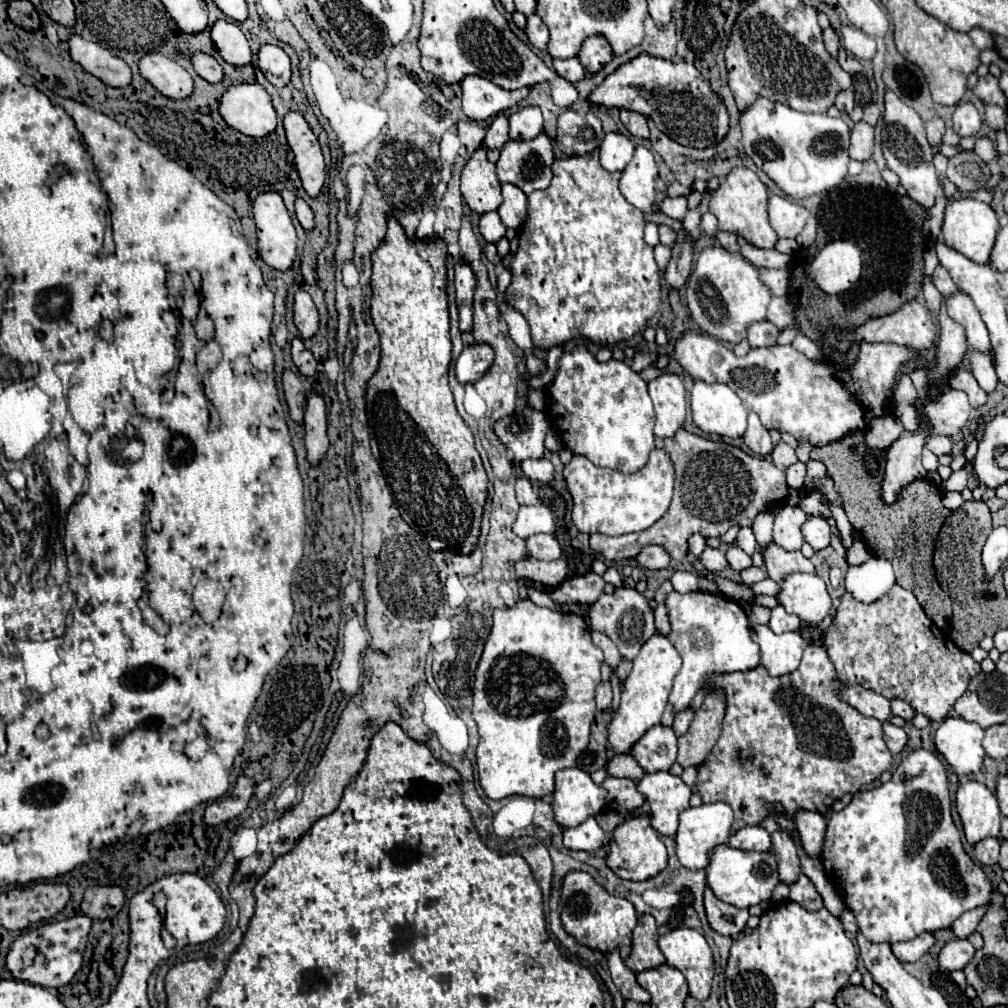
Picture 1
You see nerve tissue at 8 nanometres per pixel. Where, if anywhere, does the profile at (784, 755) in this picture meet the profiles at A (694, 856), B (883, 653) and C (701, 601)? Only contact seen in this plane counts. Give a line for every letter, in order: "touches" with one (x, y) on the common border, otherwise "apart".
A: touches (729, 806)
B: touches (831, 662)
C: touches (727, 671)

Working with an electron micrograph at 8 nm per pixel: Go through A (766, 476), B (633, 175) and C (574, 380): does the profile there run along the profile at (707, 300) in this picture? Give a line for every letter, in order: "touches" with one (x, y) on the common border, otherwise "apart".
A: apart
B: apart
C: apart

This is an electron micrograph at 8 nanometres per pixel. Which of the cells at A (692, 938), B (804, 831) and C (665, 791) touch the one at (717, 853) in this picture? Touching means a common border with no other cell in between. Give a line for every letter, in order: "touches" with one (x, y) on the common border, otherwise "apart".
A: apart
B: apart
C: apart

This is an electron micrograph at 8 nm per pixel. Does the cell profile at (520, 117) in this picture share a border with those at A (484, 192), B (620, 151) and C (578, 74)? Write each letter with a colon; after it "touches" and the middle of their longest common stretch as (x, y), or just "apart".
A: apart
B: apart
C: apart

